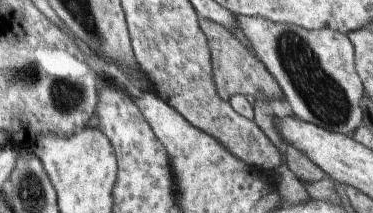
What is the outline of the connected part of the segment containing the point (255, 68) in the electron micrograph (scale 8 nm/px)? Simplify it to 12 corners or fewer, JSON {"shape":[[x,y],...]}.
{"shape":[[197,16],[221,99],[251,95],[279,110],[271,73],[225,27]]}

